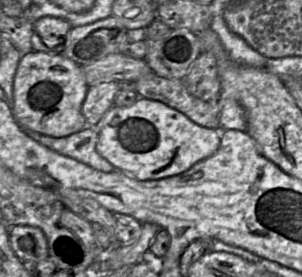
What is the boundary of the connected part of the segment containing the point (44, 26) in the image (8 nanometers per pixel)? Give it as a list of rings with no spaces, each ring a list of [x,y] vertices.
[[[45,16],[34,23],[32,35],[33,51],[47,53],[62,53],[71,24],[59,17]]]

